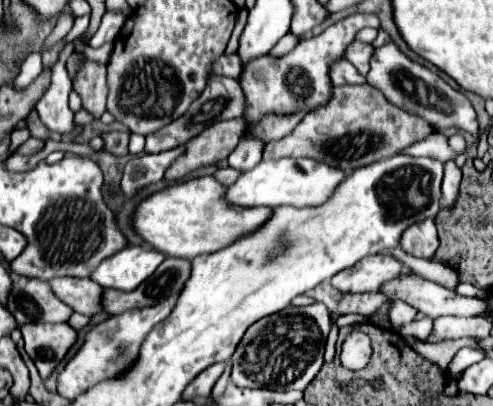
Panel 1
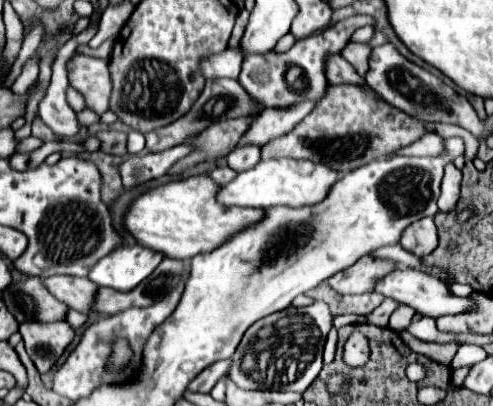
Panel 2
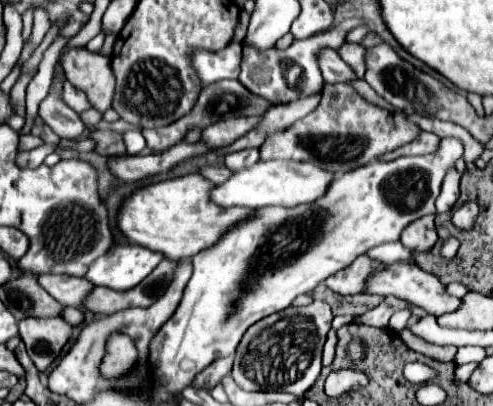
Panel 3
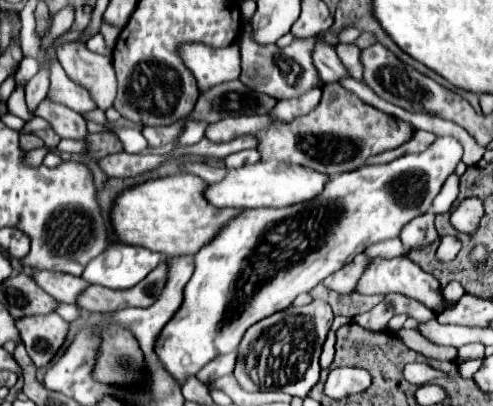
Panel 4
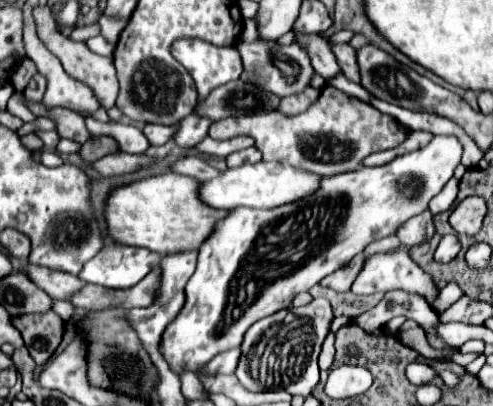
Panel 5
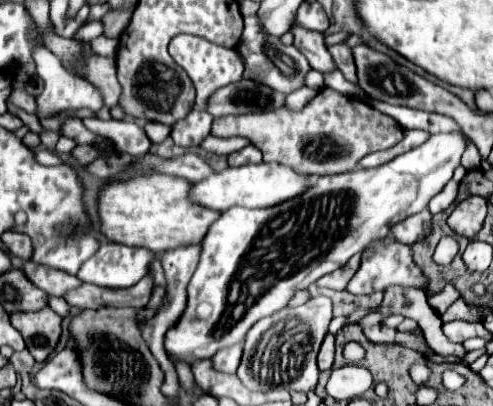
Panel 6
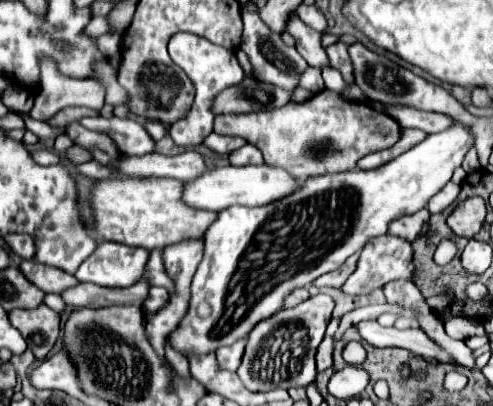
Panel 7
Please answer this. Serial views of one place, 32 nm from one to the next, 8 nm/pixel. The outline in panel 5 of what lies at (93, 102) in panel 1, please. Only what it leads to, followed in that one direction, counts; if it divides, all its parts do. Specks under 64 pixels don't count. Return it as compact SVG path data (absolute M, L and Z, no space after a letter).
M48 10L48 26L44 28L38 28L38 36L40 40L46 44L46 48L58 56L58 60L62 62L64 70L68 72L68 76L72 76L74 80L86 84L92 88L94 96L98 98L100 106L102 108L112 108L114 102L116 102L116 96L118 96L118 80L116 80L116 70L114 70L114 62L112 58L106 58L106 56L100 56L100 54L94 54L88 50L88 46L84 42L68 42L66 36L60 36L56 32L56 26L54 26L54 20L52 20L52 12Z

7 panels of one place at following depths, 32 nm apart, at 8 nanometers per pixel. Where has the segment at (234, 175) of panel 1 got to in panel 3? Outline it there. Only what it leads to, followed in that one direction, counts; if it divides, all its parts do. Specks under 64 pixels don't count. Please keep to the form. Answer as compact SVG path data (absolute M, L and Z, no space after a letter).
M208 166L208 168L202 168L200 174L204 174L204 178L212 180L214 184L222 184L232 176L232 170L228 170L226 166L222 166L222 168L220 166Z

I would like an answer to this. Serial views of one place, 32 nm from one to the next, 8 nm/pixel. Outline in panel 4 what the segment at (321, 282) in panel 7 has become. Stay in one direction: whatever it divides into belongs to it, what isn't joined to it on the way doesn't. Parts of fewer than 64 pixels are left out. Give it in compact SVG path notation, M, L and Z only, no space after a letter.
M360 254L360 256L356 256L356 260L352 260L352 264L348 264L348 268L342 268L340 272L334 272L322 284L326 288L338 292L338 294L352 294L356 290L356 284L360 280L360 276L368 268L368 264L370 264L370 258L366 254Z

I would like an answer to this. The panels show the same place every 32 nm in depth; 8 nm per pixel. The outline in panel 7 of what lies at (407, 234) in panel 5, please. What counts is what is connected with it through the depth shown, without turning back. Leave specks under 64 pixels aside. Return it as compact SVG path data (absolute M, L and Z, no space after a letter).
M426 208L412 216L402 216L400 220L394 220L390 224L390 234L414 242L418 236L428 232L428 220L430 220L430 212Z

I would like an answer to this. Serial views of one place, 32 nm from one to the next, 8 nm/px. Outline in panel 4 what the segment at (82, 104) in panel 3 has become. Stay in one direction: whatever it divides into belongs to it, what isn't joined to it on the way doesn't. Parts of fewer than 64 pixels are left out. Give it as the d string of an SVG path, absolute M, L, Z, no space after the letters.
M56 60L52 66L50 66L50 92L48 96L52 96L56 102L64 102L68 108L72 108L74 112L78 114L84 114L88 110L94 110L96 104L92 102L88 90L84 90L82 86L74 84L64 68L60 66L60 62Z

